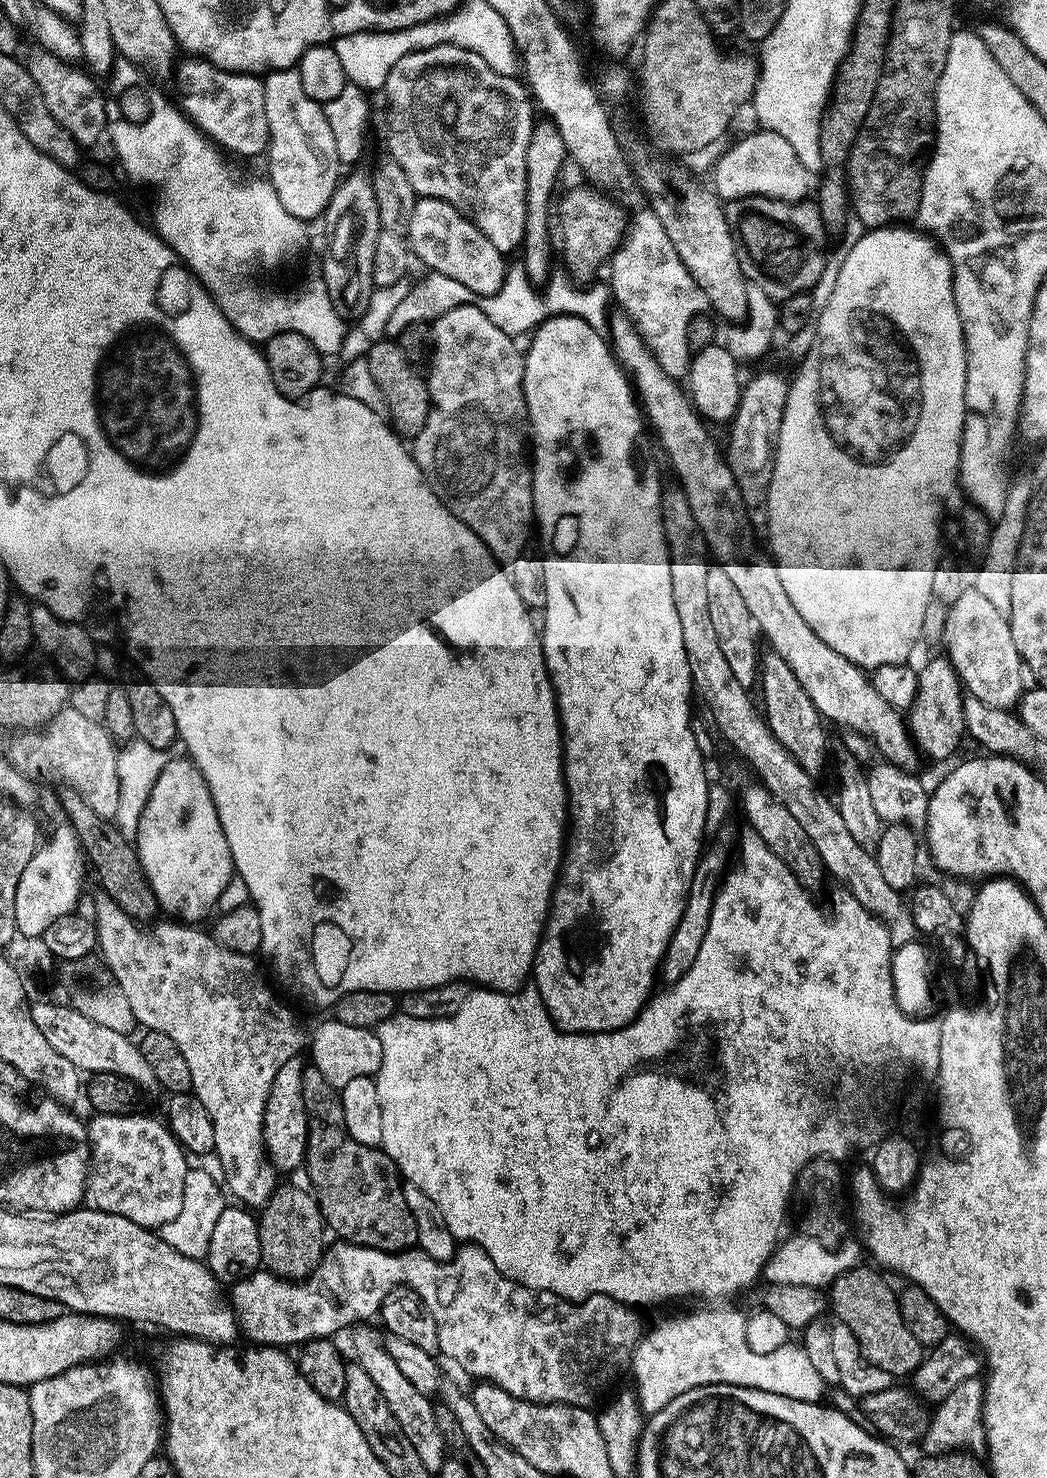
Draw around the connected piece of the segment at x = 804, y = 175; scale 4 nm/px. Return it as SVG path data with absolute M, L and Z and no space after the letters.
M755 130L749 136L744 136L729 152L724 153L720 161L716 164L716 169L712 172L712 181L710 187L721 201L727 202L746 198L747 196L768 196L772 200L802 200L809 195L808 187L813 187L813 177L808 173L806 168L798 162L798 156L794 154L794 146L786 142L780 134Z

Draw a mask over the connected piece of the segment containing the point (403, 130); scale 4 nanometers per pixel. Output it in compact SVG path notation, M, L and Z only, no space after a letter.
M443 44L406 54L406 58L394 62L382 95L388 99L387 155L393 156L398 166L402 166L417 197L438 198L454 206L490 238L498 251L505 254L511 254L515 248L517 251L524 243L526 154L534 127L534 106L527 87L516 76L503 76L498 70L490 70L478 54L453 44Z

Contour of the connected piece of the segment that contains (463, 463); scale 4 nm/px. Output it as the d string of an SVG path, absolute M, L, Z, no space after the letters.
M475 303L454 306L430 324L432 369L426 372L426 379L432 405L426 426L411 441L410 451L434 495L467 528L481 534L487 528L516 528L520 536L534 532L532 466L526 447L528 411L522 390L524 352L516 344Z

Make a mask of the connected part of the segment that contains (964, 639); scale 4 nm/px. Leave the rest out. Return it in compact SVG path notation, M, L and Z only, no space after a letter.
M969 590L958 598L958 602L948 605L942 648L967 695L980 698L990 707L1005 710L1019 705L1026 691L1024 661L1020 659L1018 646L1014 646L1014 634L1010 634L1006 613L993 606L984 595Z

